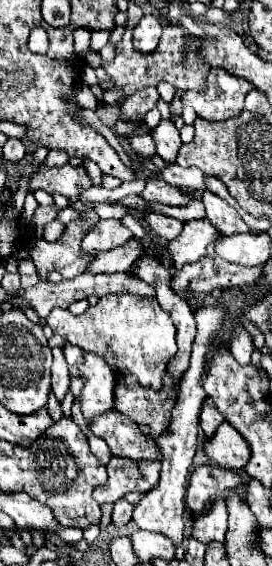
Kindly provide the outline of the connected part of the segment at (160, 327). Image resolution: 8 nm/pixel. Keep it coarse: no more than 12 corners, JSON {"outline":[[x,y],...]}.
{"outline":[[109,293],[47,325],[117,377],[163,389],[175,325],[155,297]]}

